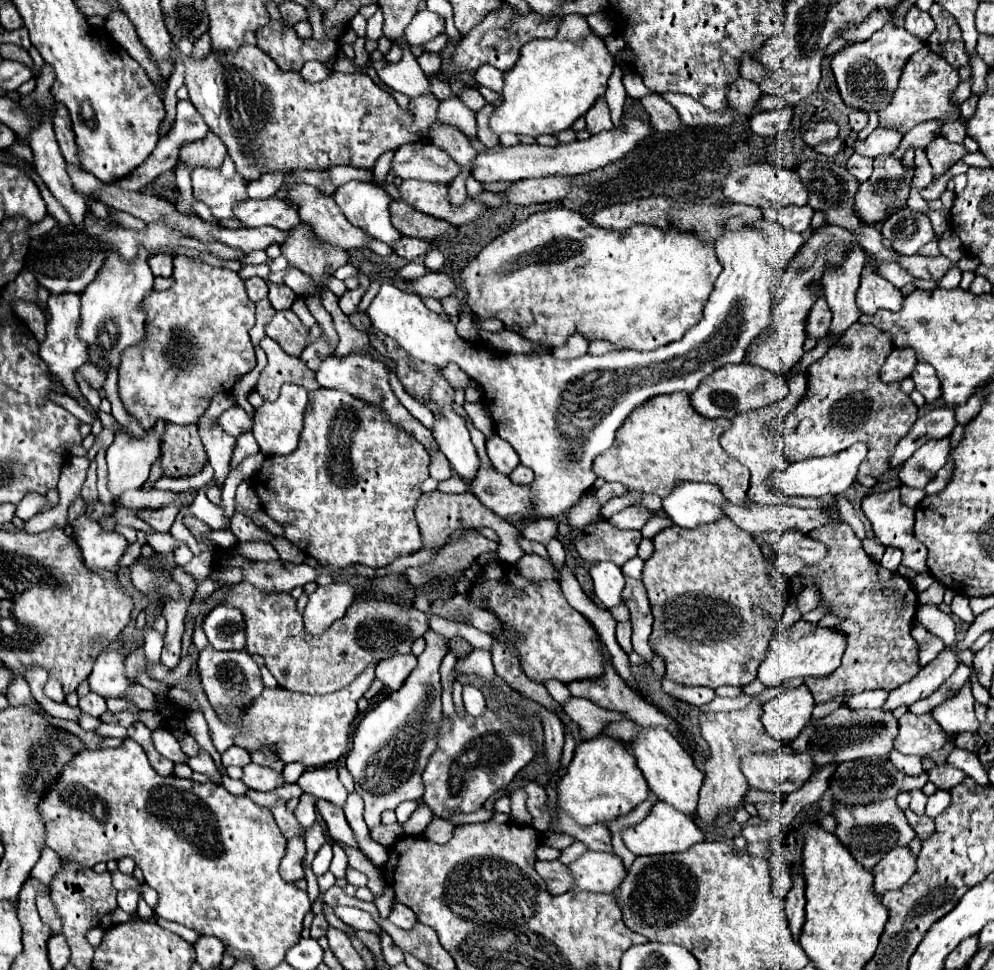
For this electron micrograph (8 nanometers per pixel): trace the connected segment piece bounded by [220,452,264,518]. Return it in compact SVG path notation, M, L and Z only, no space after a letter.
M258 452L258 454L254 454L254 456L248 456L234 472L228 474L228 478L226 478L226 482L224 482L224 488L222 488L222 502L220 502L220 508L222 508L222 512L224 512L228 518L234 516L234 496L236 496L238 484L240 484L242 480L246 480L246 478L252 478L252 476L260 470L262 462L264 462L264 456Z

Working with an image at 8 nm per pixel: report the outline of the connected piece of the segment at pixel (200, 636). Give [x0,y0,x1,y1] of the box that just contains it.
[192,615,209,651]

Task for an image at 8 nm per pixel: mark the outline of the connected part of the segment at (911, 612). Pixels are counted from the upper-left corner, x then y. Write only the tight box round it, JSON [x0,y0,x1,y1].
[774,536,920,704]

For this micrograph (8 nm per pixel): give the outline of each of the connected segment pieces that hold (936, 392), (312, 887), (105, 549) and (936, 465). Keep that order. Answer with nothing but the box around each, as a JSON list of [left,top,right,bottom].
[[912,362,940,404],[304,868,320,903],[70,516,128,574],[898,436,950,488]]

